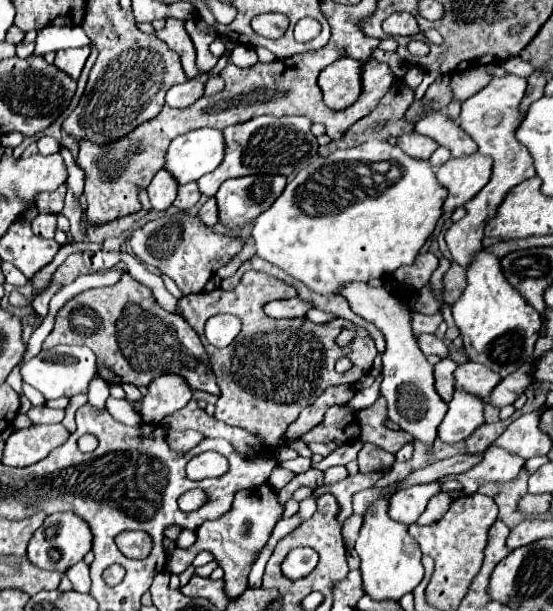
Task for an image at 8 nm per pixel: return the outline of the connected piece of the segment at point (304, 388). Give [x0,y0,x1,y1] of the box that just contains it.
[178,272,378,446]

